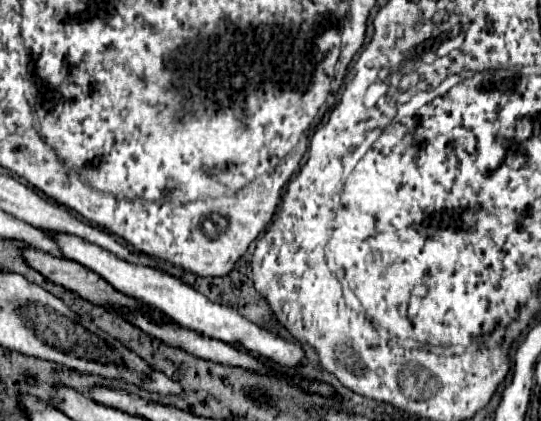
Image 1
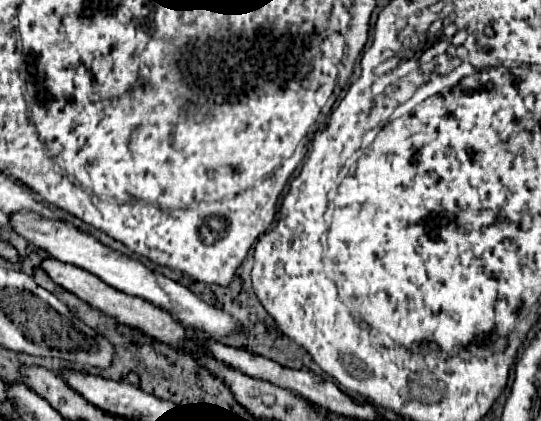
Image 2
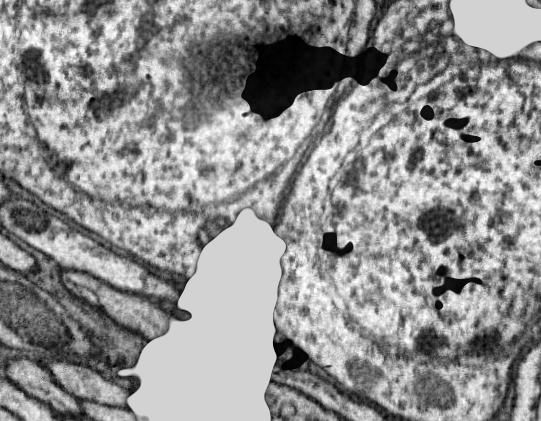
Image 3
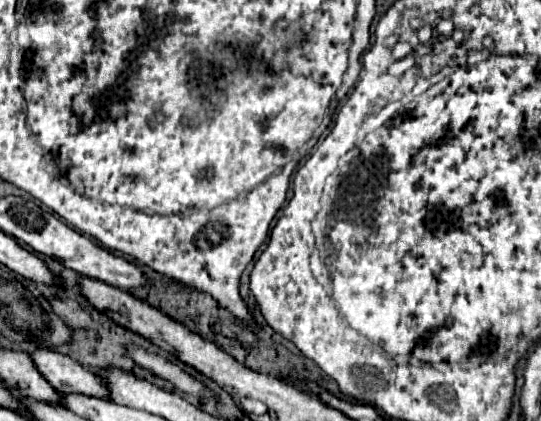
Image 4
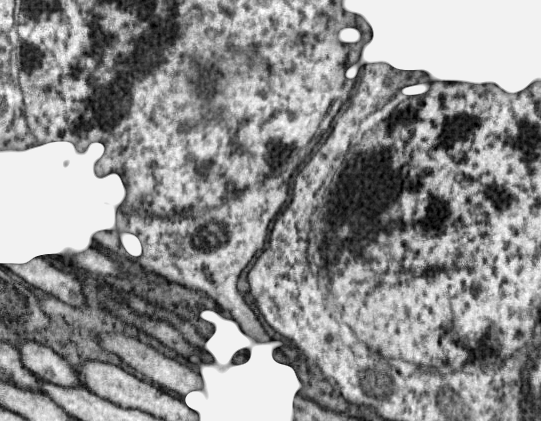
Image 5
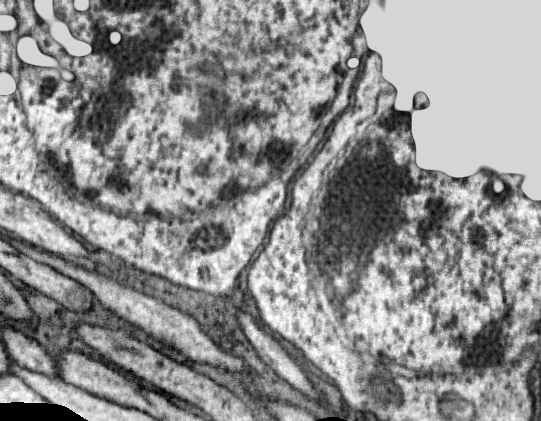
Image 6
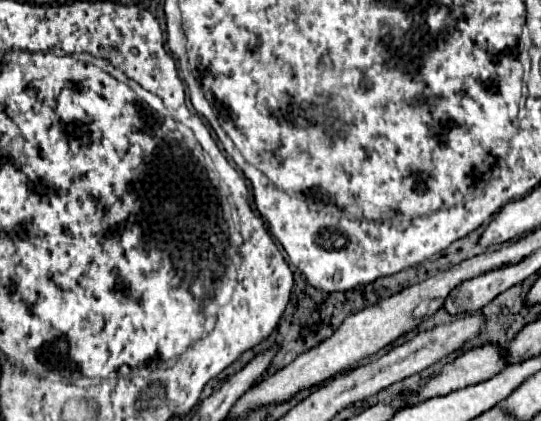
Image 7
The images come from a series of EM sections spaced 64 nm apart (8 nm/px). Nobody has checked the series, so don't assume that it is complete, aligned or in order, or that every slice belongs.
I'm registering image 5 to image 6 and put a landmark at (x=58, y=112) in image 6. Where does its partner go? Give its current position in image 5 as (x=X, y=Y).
(x=58, y=112)

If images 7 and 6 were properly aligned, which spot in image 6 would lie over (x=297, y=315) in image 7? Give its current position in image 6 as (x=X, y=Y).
(x=243, y=315)

